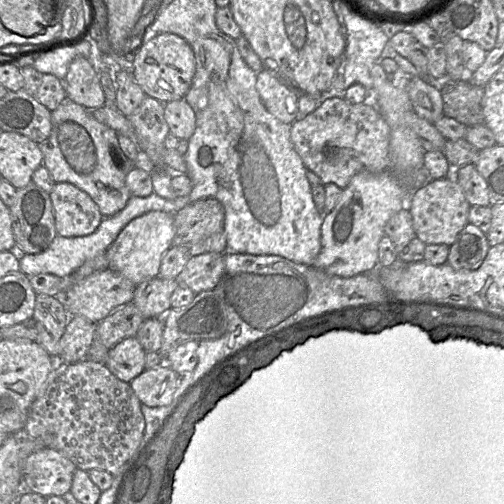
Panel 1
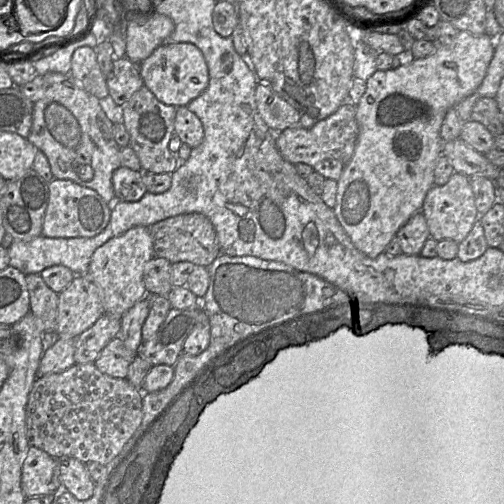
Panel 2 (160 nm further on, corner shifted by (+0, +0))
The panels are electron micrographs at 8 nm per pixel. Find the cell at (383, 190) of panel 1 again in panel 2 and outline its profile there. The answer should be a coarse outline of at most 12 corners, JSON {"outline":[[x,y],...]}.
{"outline":[[450,45],[376,70],[333,210],[383,253],[435,185],[445,115],[494,48]]}

